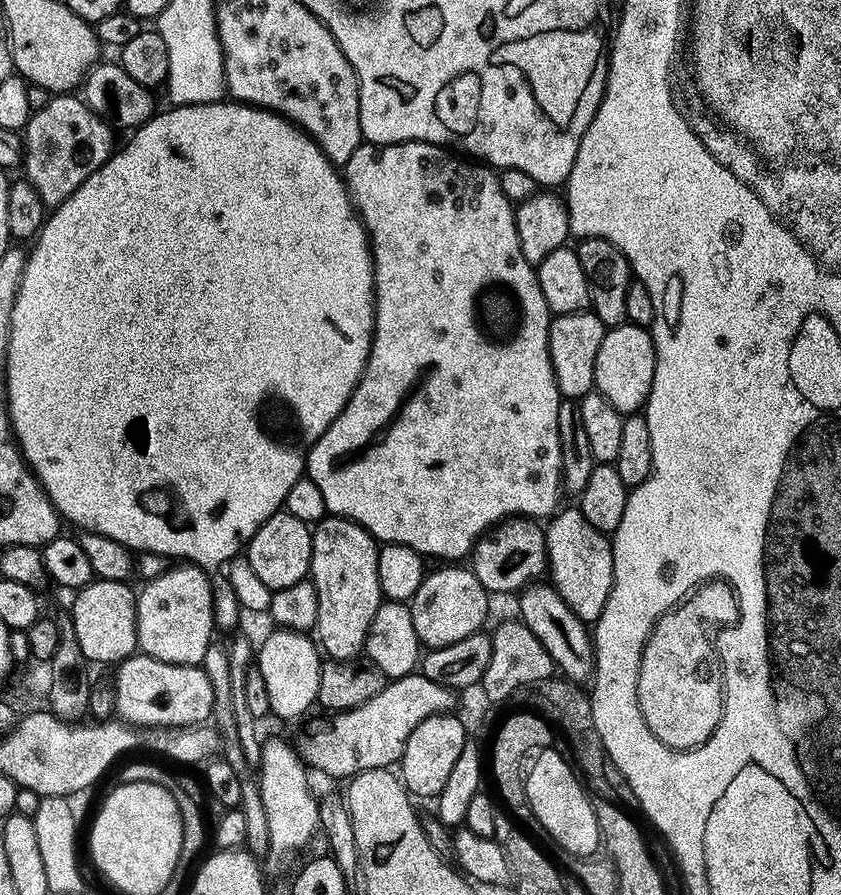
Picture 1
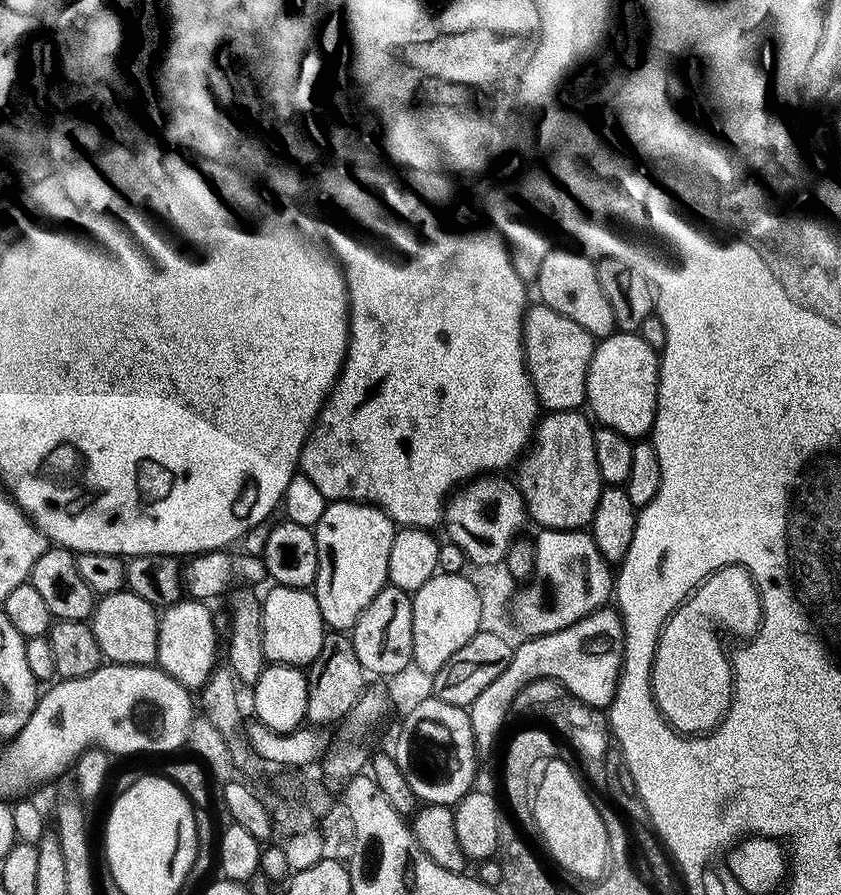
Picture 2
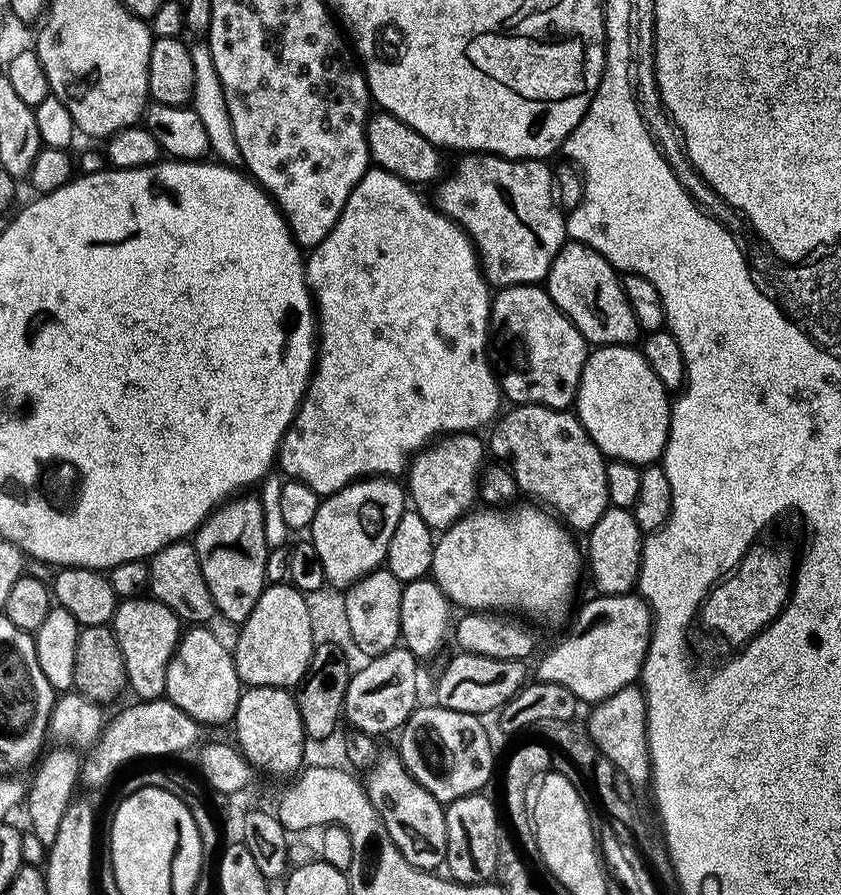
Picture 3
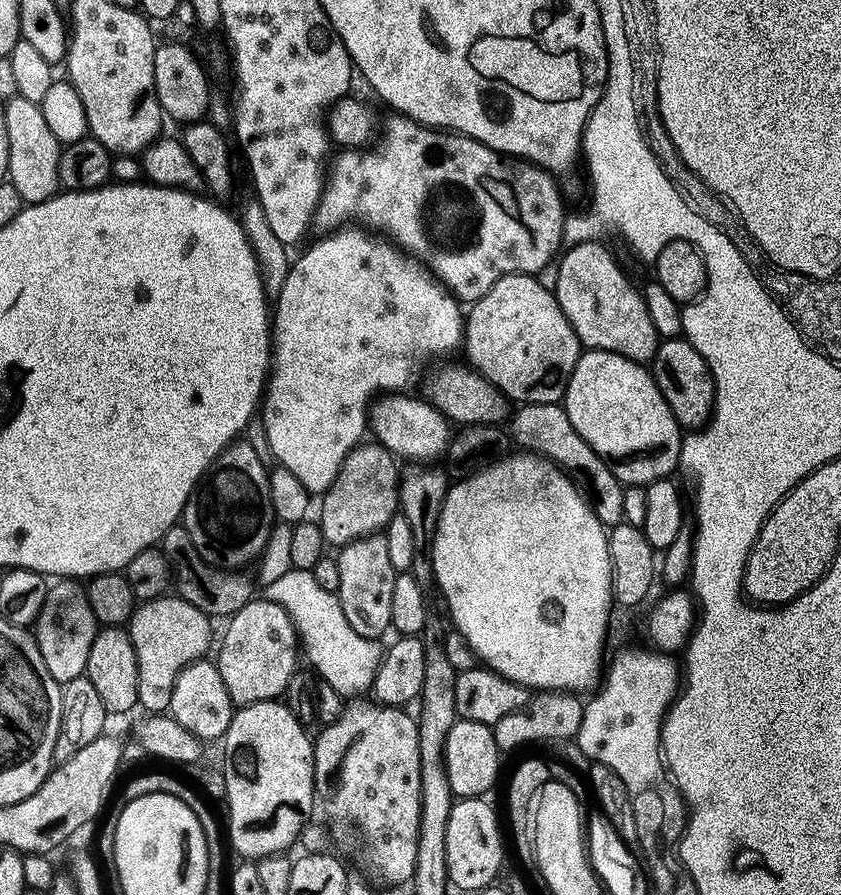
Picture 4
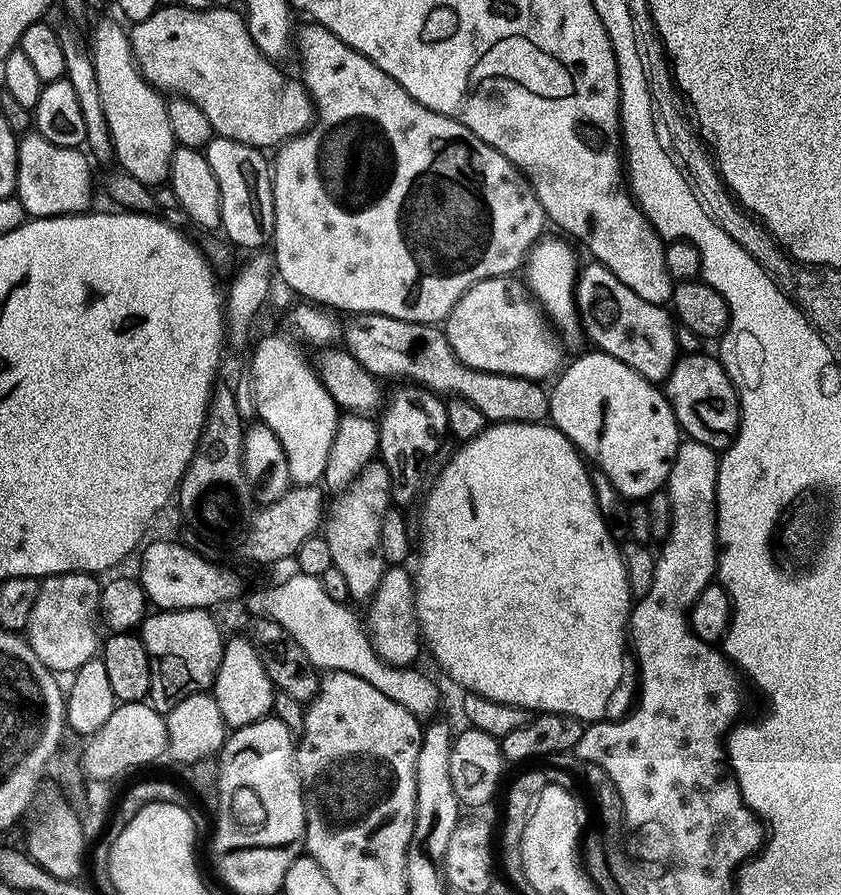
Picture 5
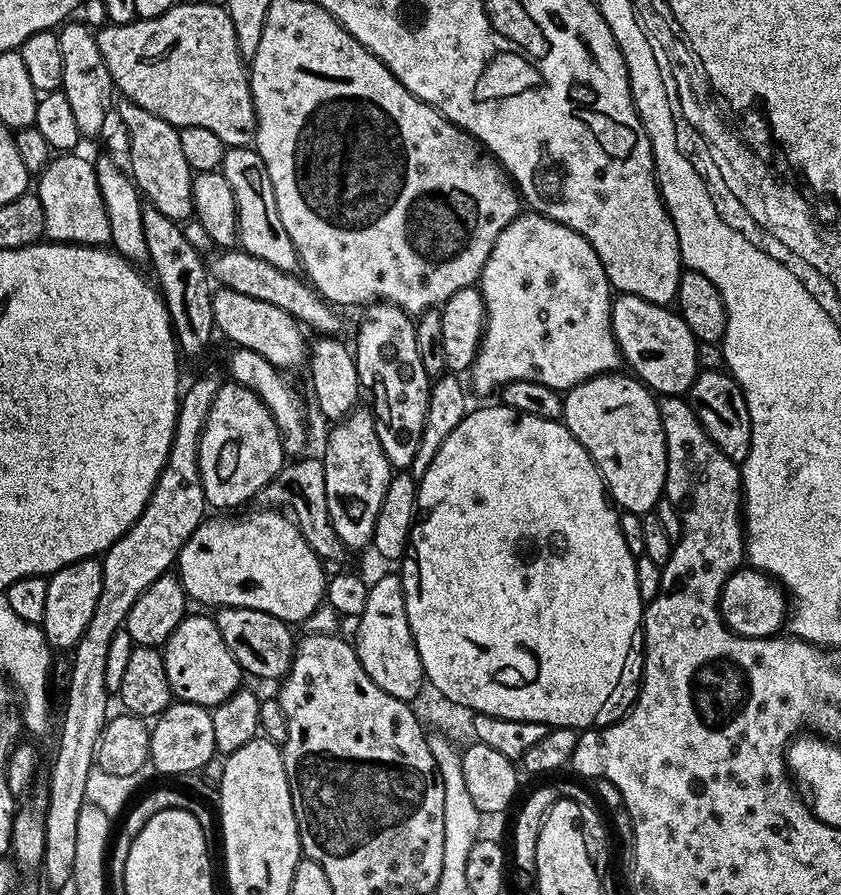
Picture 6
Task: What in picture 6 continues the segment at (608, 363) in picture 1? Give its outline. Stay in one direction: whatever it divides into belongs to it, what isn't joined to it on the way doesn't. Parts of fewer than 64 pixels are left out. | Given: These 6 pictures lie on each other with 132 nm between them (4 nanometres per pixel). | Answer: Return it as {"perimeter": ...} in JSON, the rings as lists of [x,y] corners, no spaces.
{"perimeter":[[[635,375],[595,376],[563,393],[562,422],[590,454],[617,509],[648,514],[664,496],[666,438],[657,397]]]}

